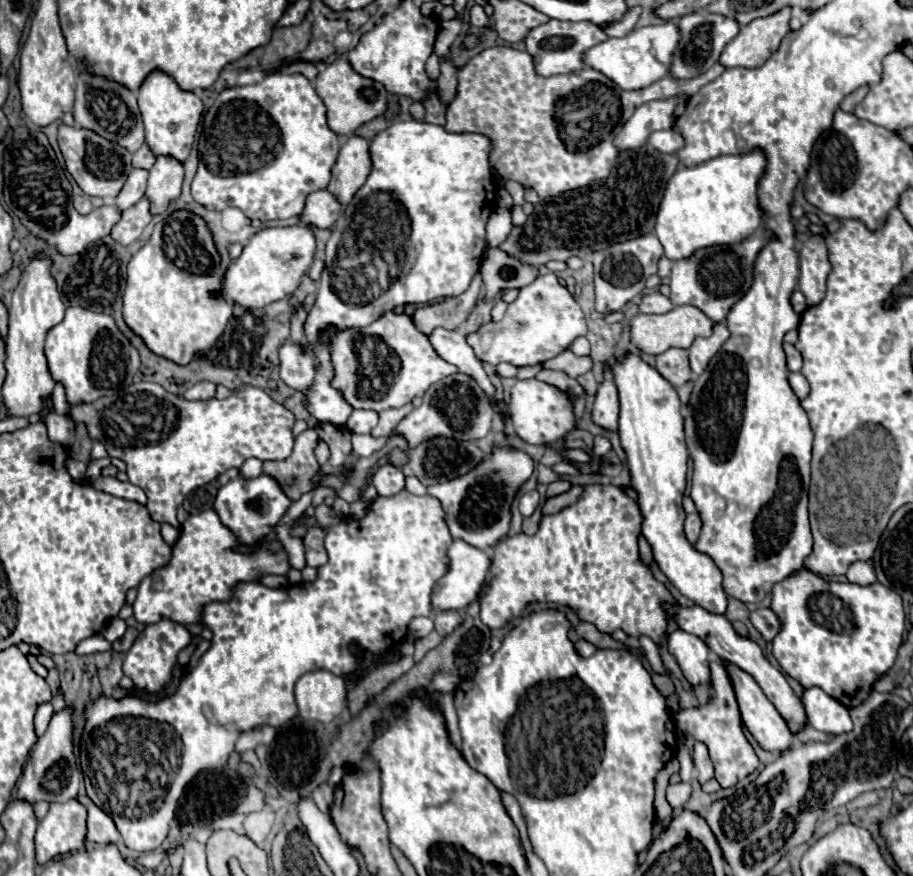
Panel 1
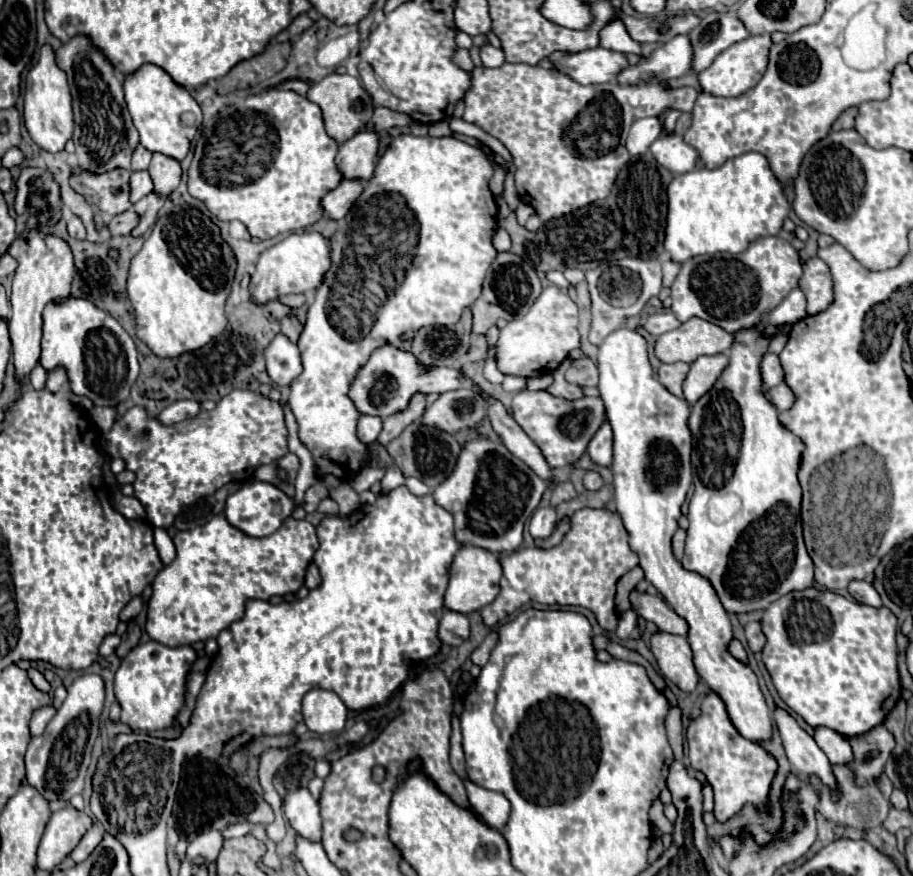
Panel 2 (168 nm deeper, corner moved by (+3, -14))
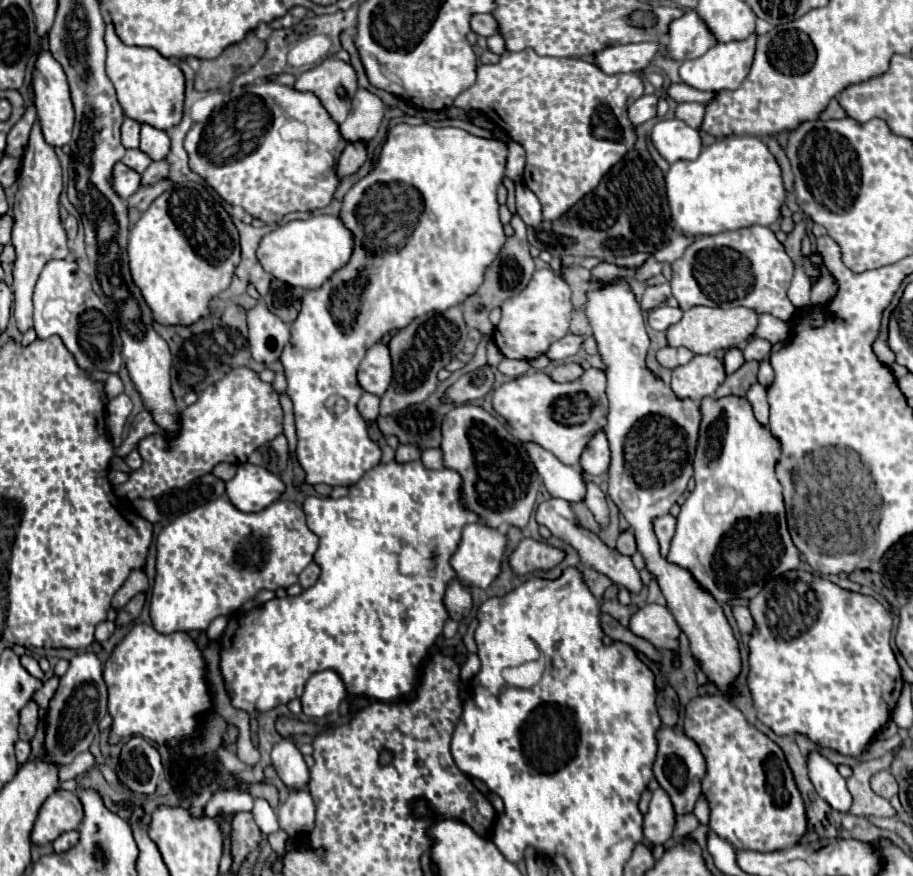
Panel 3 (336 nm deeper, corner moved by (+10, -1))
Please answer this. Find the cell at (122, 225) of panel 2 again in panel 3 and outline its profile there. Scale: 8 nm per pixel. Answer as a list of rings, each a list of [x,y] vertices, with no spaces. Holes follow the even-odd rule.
[[[164,179],[164,181],[158,181],[156,185],[142,185],[130,199],[128,199],[128,207],[136,207],[140,211],[148,209],[148,205],[160,197],[160,193],[164,193],[168,187],[172,185],[172,181]]]

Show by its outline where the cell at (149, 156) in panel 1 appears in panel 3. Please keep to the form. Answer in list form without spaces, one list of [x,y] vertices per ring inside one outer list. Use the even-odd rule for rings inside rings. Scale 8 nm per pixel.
[[[124,117],[122,123],[122,145],[126,149],[136,149],[140,145],[140,123],[130,117]]]

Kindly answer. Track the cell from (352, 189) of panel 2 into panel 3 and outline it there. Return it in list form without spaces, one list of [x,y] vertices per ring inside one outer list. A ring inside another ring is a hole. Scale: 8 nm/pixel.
[[[356,141],[356,143],[346,145],[346,149],[340,157],[340,163],[338,163],[338,175],[340,177],[352,175],[362,167],[362,163],[366,161],[366,155],[368,155],[366,147],[368,147],[368,143],[364,143],[364,141]]]

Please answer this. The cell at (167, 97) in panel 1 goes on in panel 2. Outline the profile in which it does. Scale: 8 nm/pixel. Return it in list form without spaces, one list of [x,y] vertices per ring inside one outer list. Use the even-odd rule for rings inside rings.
[[[145,64],[135,74],[125,78],[125,102],[131,112],[133,124],[139,130],[141,144],[149,152],[167,154],[177,162],[187,156],[191,140],[195,138],[201,126],[201,108],[189,94],[189,90],[175,84],[173,78],[159,66]]]

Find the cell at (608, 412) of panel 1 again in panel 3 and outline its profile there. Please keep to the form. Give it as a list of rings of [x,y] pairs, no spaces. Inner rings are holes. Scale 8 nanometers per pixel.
[[[602,431],[596,433],[592,437],[592,441],[588,443],[588,447],[584,449],[584,453],[580,457],[580,465],[582,465],[584,473],[588,473],[588,475],[602,475],[608,471],[610,451],[608,451],[606,435]]]

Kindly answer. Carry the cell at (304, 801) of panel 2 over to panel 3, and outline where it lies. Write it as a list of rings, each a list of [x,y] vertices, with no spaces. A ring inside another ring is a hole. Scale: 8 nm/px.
[[[282,739],[274,745],[272,765],[288,789],[304,789],[308,785],[308,767],[302,759],[302,753],[292,741]]]

